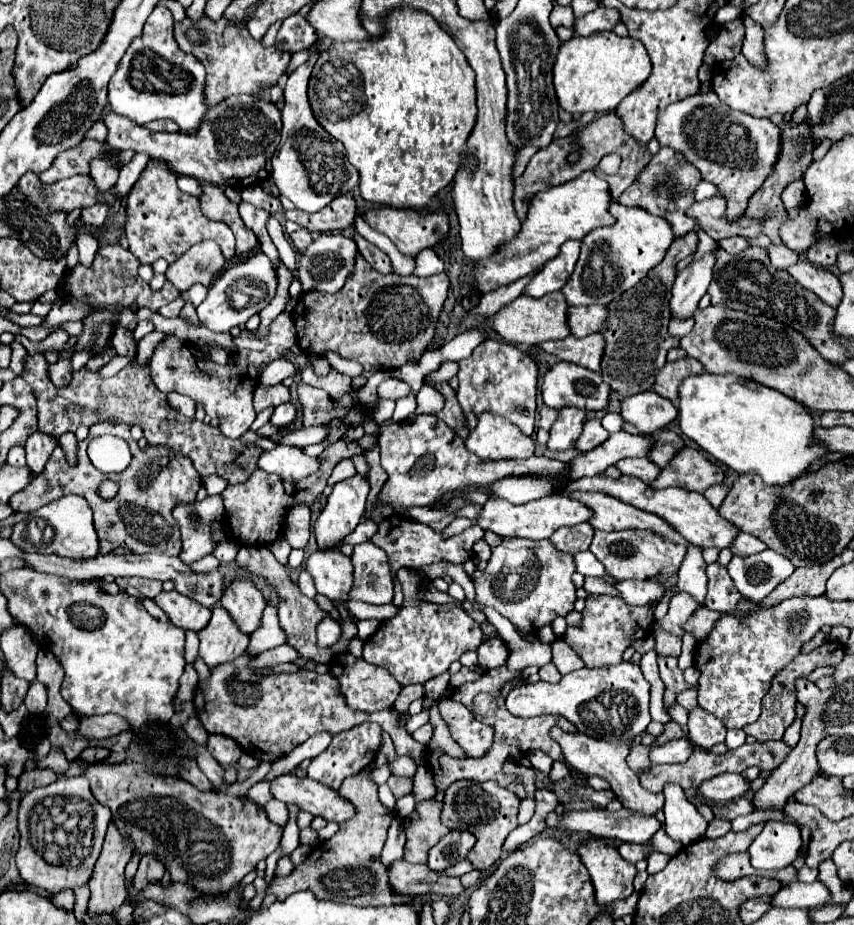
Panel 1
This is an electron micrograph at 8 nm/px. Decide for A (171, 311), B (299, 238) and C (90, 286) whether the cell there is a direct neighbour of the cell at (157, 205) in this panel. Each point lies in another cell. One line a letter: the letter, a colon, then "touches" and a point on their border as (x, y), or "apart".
A: apart
B: apart
C: touches (134, 255)

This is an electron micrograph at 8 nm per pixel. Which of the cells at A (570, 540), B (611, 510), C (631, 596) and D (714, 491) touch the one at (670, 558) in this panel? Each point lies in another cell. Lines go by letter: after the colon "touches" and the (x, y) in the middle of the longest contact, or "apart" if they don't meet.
A: touches (592, 539)
B: touches (643, 530)
C: touches (639, 579)
D: apart

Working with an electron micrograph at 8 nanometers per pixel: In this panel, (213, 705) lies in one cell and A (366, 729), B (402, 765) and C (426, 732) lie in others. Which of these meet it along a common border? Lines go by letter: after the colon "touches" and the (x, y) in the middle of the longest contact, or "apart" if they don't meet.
A: touches (358, 724)
B: touches (409, 756)
C: touches (418, 741)

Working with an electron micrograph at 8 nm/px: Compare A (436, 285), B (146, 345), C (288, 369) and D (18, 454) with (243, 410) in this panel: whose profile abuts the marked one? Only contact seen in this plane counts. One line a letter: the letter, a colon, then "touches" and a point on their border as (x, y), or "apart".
A: touches (295, 328)
B: touches (154, 349)
C: touches (265, 365)
D: apart

